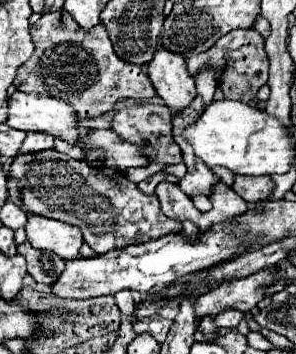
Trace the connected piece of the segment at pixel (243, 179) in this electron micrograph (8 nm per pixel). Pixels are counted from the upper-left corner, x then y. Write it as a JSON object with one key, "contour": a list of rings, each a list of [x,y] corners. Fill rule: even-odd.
{"contour":[[[235,176],[233,190],[245,202],[263,202],[273,194],[273,180],[269,176]]]}

